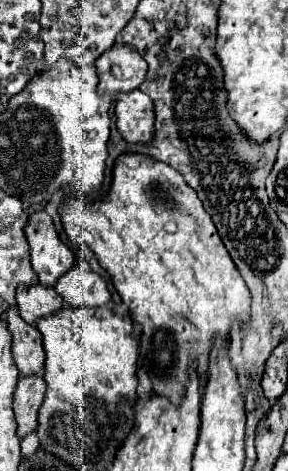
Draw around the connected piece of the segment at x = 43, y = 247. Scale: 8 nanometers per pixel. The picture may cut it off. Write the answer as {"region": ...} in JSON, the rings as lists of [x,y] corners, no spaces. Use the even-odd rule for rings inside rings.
{"region":[[[36,211],[30,215],[26,237],[30,243],[32,267],[40,283],[46,287],[54,287],[58,279],[74,267],[74,253],[60,241],[50,215],[46,215],[44,211]]]}

